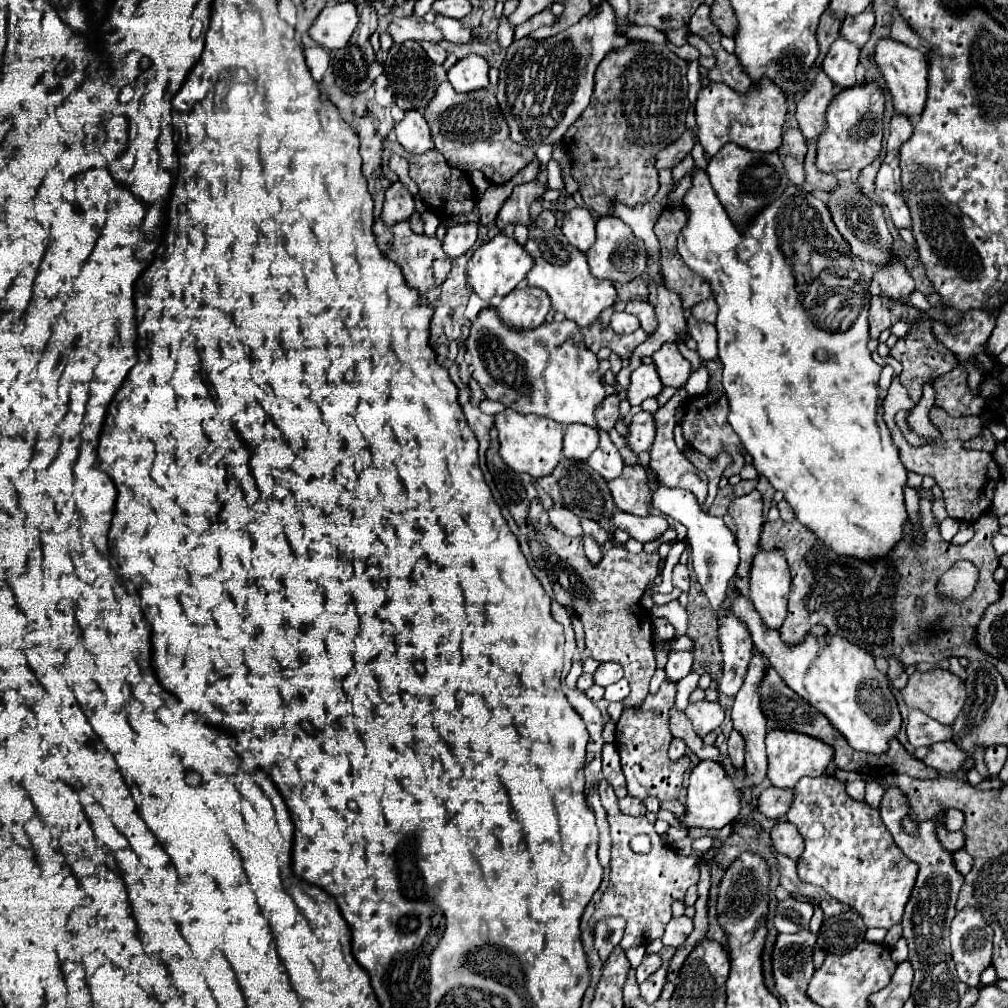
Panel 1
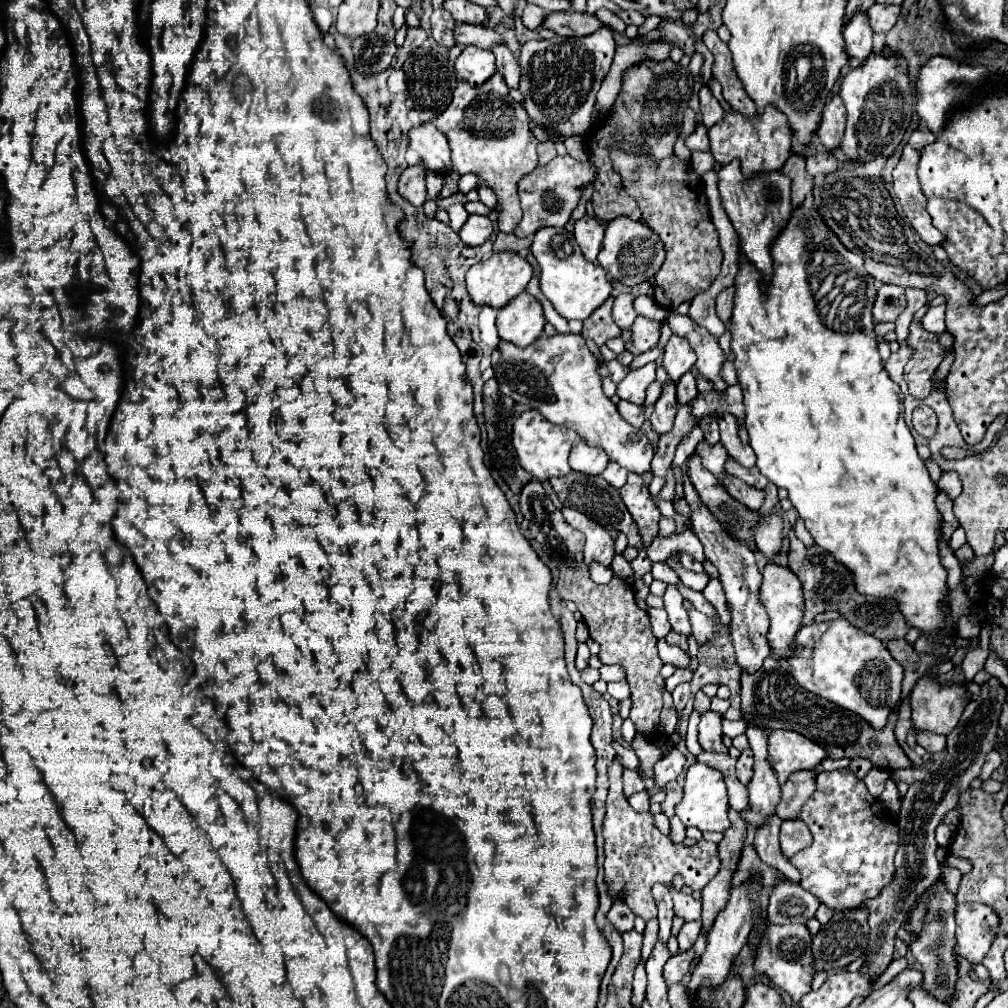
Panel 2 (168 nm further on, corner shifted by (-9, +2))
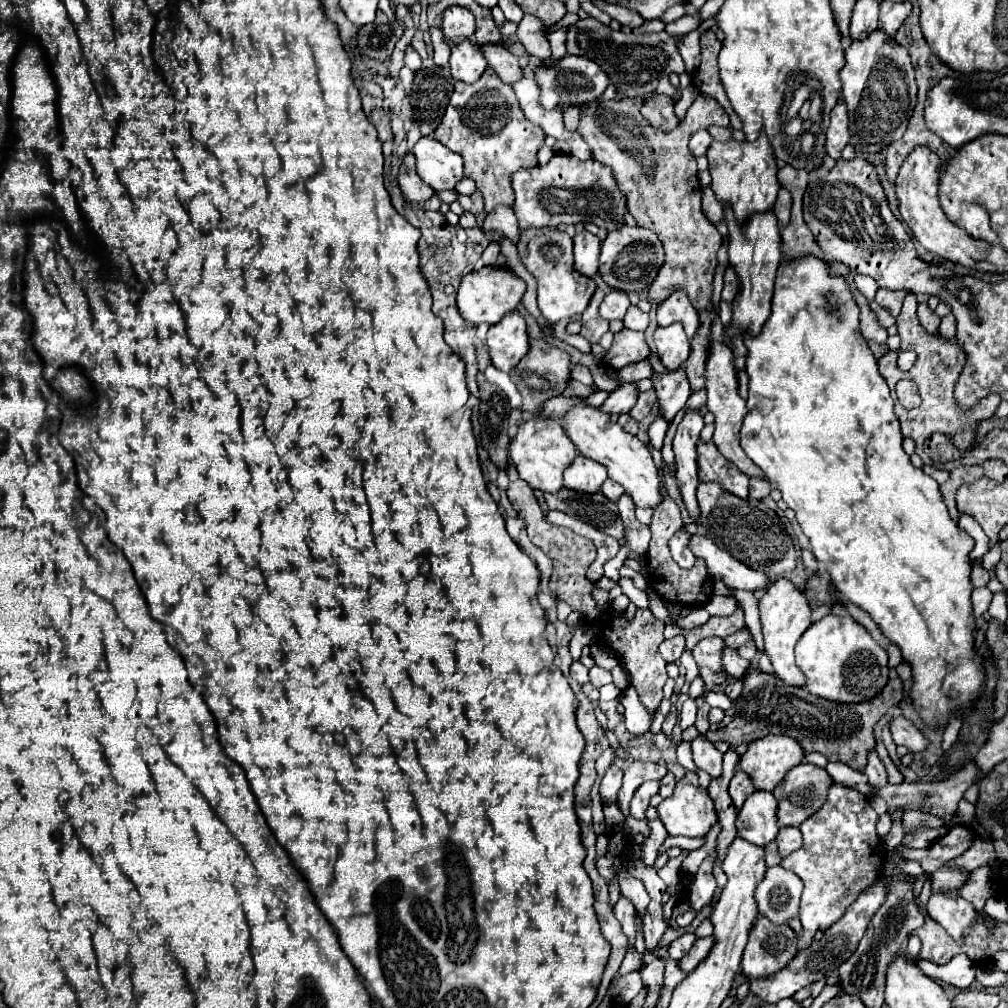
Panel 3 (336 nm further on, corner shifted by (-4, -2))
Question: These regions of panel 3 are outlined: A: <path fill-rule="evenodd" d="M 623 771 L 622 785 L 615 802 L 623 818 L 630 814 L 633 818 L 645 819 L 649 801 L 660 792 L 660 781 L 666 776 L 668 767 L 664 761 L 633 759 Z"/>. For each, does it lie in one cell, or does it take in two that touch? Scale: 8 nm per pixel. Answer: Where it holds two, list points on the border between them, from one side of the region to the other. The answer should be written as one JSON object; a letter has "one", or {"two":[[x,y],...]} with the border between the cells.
{"A":{"two":[[659,781],[656,779],[646,780],[634,792],[629,800],[630,813]]}}

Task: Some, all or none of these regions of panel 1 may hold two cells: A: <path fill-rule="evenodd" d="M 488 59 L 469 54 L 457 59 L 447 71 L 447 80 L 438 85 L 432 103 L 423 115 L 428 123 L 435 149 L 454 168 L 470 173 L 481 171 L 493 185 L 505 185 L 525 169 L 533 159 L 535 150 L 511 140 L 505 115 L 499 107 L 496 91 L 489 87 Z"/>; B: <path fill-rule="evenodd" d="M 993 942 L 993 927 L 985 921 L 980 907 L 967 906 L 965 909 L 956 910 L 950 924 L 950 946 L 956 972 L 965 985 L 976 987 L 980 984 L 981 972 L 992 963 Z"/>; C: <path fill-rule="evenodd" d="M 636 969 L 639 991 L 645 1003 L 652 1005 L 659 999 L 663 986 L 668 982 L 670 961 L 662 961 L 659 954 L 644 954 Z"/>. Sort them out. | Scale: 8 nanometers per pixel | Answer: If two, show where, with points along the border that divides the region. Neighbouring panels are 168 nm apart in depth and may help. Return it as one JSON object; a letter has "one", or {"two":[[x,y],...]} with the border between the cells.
{"A":{"two":[[446,80],[459,92],[471,91],[478,87],[488,87]]},"B":"one","C":{"two":[[662,961],[659,967],[639,985]]}}

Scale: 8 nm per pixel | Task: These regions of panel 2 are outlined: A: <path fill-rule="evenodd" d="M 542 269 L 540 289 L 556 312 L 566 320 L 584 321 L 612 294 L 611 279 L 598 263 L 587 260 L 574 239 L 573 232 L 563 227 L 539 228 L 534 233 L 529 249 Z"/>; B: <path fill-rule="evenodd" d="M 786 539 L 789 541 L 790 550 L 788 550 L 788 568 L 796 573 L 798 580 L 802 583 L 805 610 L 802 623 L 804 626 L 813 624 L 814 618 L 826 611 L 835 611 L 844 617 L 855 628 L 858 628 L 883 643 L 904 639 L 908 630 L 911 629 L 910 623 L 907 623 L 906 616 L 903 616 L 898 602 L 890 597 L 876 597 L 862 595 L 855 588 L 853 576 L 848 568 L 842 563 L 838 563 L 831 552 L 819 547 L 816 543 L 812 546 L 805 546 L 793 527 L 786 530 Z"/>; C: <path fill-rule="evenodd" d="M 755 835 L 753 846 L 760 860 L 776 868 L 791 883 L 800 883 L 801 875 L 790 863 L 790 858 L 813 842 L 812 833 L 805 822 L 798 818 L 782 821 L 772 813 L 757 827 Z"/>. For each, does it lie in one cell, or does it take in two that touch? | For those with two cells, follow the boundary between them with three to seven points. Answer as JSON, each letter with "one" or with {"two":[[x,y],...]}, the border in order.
{"A":"one","B":"one","C":{"two":[[783,821],[778,830],[779,848],[789,859]]}}

